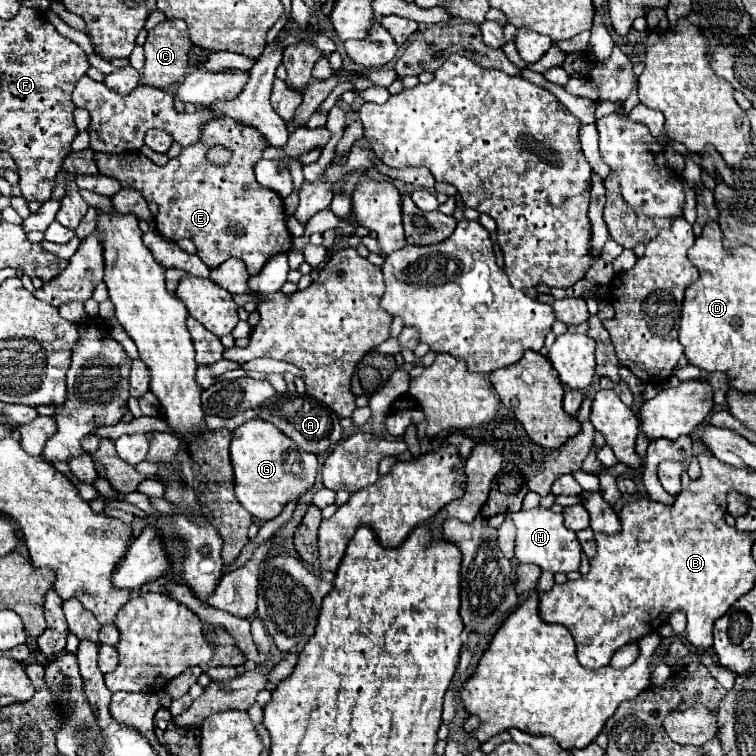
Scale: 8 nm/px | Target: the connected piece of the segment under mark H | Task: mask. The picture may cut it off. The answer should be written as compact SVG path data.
M533 508L533 510L519 510L509 514L515 528L517 528L517 538L515 538L515 558L521 564L537 564L541 570L547 572L571 572L579 568L579 558L581 558L581 544L575 536L573 530L563 526L563 516L555 514L553 510L545 508Z

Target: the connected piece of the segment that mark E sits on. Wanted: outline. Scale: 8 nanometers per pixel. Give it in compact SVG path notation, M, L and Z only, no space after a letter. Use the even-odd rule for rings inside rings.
M215 118L211 120L201 134L201 140L195 142L195 146L187 146L181 150L177 158L171 158L165 166L157 166L149 162L141 152L127 152L127 154L101 154L95 152L95 162L99 166L99 172L103 176L115 178L125 188L135 188L143 194L147 202L155 202L159 206L159 212L155 216L155 228L159 234L163 234L169 240L181 240L189 238L193 240L197 248L197 256L209 266L215 268L221 262L233 258L239 258L245 262L249 276L259 274L267 260L279 252L289 252L291 248L291 234L285 226L285 210L283 210L283 198L275 194L273 190L263 188L255 176L253 166L261 160L263 150L269 144L259 134L259 130L249 126L239 126L239 122L231 118ZM213 144L223 144L231 150L231 162L225 168L217 168L207 162L205 154Z

